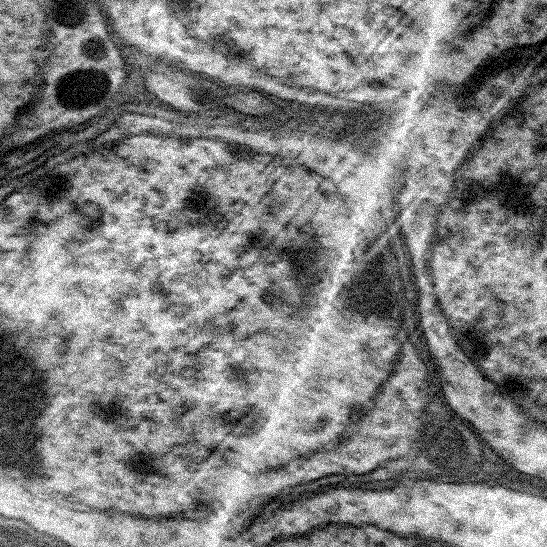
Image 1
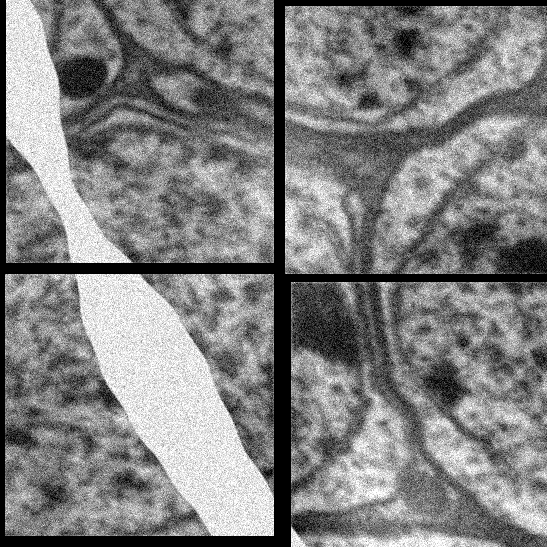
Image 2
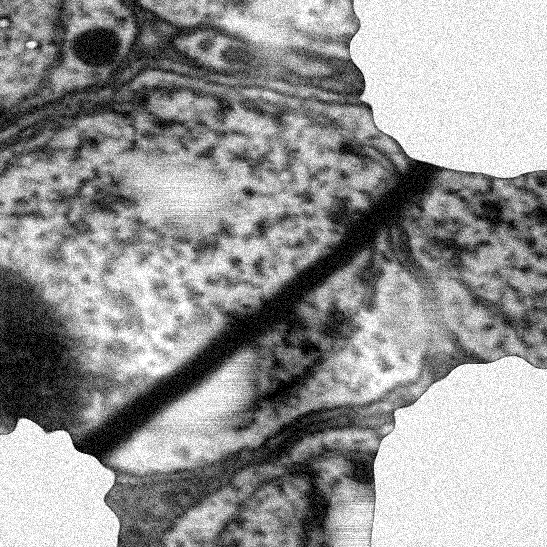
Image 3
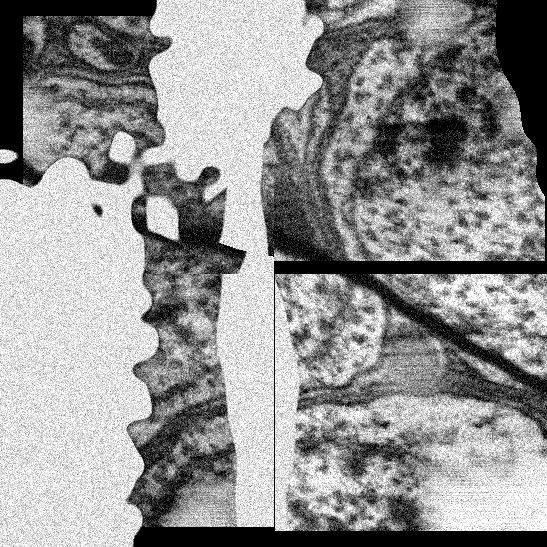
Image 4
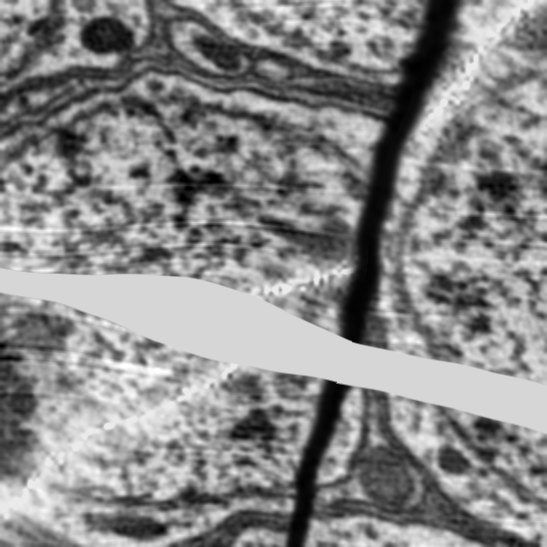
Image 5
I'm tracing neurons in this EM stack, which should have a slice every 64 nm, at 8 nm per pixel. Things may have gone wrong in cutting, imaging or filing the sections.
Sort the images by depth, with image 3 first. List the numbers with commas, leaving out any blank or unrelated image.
3, 2, 1, 4, 5

